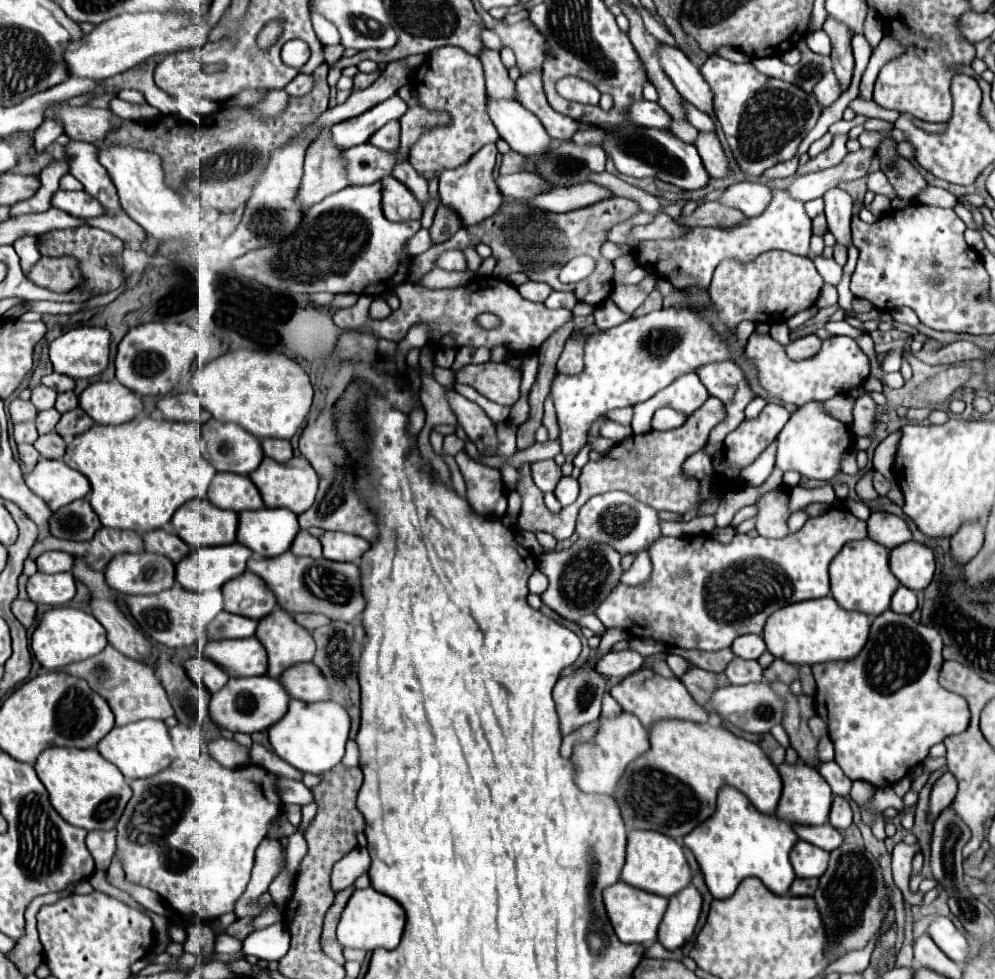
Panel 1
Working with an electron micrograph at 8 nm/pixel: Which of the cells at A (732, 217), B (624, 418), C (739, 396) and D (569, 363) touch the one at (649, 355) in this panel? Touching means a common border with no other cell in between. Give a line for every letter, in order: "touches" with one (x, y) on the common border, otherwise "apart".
A: apart
B: touches (617, 408)
C: touches (715, 362)
D: touches (582, 361)

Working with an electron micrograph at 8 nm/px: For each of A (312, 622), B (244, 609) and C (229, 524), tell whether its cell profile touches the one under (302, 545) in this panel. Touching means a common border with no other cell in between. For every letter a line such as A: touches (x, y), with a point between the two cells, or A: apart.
A: apart
B: apart
C: apart

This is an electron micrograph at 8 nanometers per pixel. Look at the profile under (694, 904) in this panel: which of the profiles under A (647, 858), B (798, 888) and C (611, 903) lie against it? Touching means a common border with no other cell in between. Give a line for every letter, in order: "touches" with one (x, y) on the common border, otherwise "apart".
A: touches (679, 890)
B: apart
C: touches (661, 919)

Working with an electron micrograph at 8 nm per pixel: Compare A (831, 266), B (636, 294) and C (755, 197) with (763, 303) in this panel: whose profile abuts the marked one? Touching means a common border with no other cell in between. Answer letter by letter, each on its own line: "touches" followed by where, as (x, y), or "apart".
A: touches (817, 271)
B: apart
C: apart

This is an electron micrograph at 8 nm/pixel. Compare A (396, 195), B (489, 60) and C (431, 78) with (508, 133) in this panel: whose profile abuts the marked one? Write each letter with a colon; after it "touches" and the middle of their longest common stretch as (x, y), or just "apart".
A: apart
B: touches (500, 98)
C: touches (490, 118)

